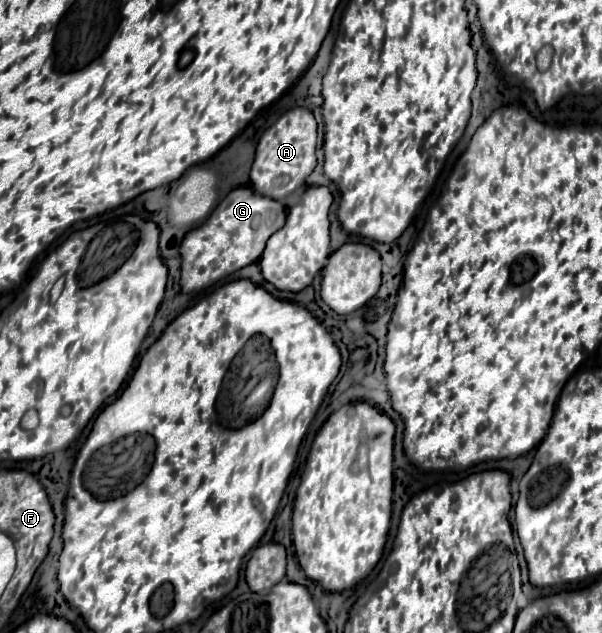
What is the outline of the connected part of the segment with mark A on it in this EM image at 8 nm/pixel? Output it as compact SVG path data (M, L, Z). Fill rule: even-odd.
M295 107L283 113L269 129L263 131L257 143L255 161L249 171L253 189L277 201L285 199L289 193L299 189L305 183L307 175L311 175L311 171L315 169L315 163L317 163L315 143L317 143L317 123L309 109Z

